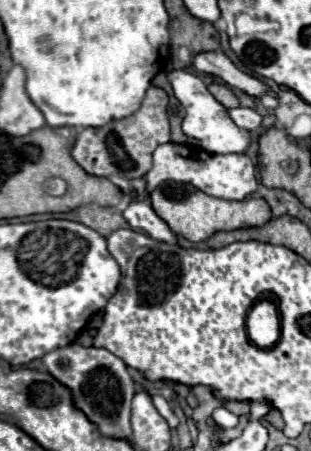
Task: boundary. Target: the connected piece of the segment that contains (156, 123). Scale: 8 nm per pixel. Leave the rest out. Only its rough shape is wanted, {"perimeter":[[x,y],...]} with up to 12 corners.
{"perimeter":[[150,86],[128,118],[84,128],[74,160],[94,176],[142,178],[170,142],[168,94]]}

